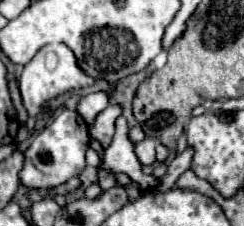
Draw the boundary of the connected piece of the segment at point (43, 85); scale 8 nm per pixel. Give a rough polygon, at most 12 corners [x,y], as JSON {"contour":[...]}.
{"contour":[[63,44],[25,64],[19,90],[29,116],[63,92],[93,86]]}

